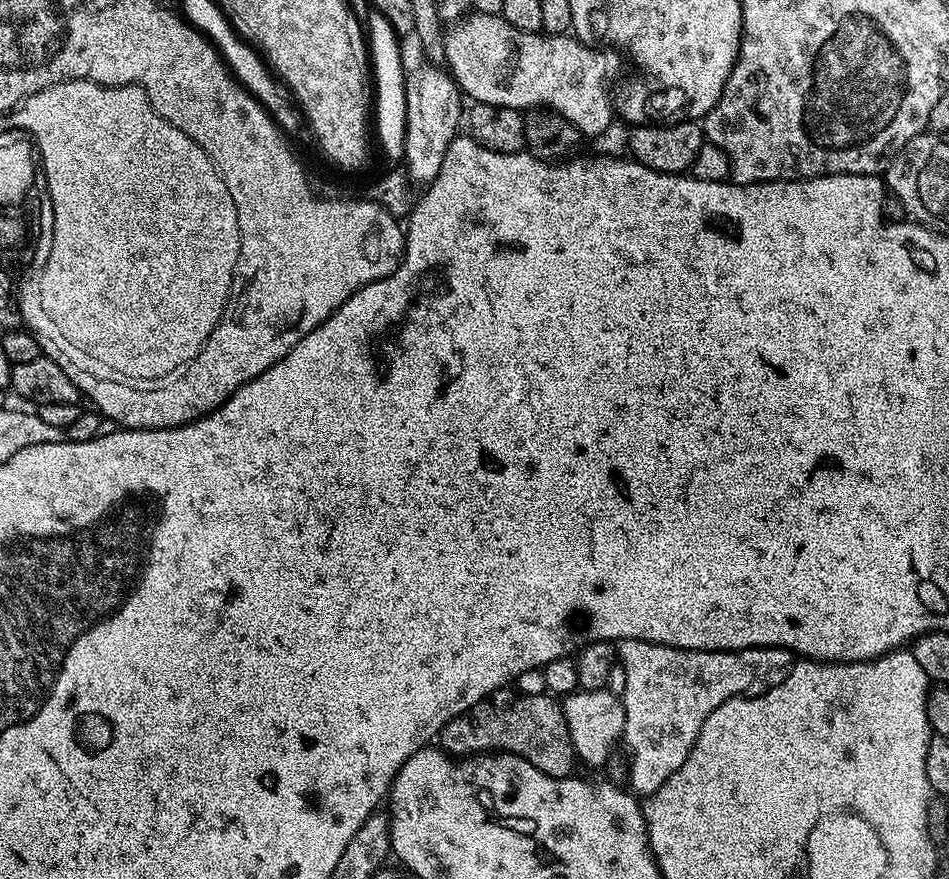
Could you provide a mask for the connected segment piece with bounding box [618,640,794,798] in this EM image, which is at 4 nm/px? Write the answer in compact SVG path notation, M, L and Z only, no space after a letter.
M622 640L618 644L618 662L622 666L622 670L626 670L626 690L622 697L624 713L626 714L626 726L624 727L622 744L623 747L628 747L628 780L632 783L630 788L633 793L647 798L667 782L670 774L678 771L682 766L682 762L686 762L686 758L696 744L698 734L706 722L706 718L710 718L710 714L714 714L714 710L718 710L718 706L722 706L722 702L733 700L735 696L762 696L765 692L769 692L771 688L784 681L786 674L790 674L794 656L793 653L786 651L784 648L739 648L733 652L703 652L702 650L686 650L685 648L675 648L665 644L655 644L645 640Z

